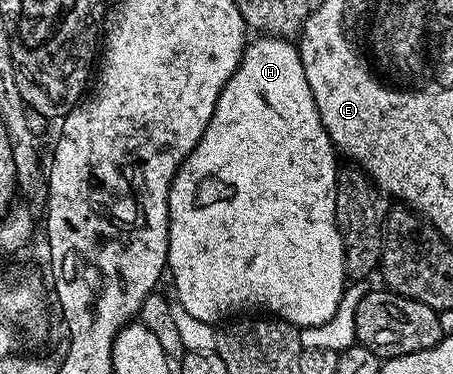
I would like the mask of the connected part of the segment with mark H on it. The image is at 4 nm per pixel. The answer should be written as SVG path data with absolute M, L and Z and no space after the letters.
M290 39L258 40L262 41L251 40L241 53L240 63L232 79L224 83L220 99L214 101L212 119L207 121L200 143L196 143L196 147L191 149L188 156L182 158L182 166L174 171L174 178L166 194L168 277L174 280L176 298L195 319L218 323L223 319L233 318L237 309L250 308L254 309L250 311L265 311L298 329L316 327L320 323L328 323L328 319L336 315L336 307L340 307L340 299L348 284L344 243L336 223L336 179L340 161L336 156L334 144L330 142L328 131L324 131L324 123L316 111L316 99L312 99L312 87L308 87L304 63L300 63L297 44Z

